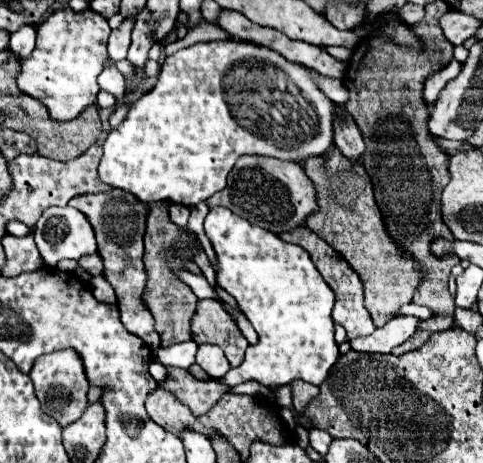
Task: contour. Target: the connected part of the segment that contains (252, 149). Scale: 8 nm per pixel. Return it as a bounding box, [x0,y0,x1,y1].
[98,39,344,205]

